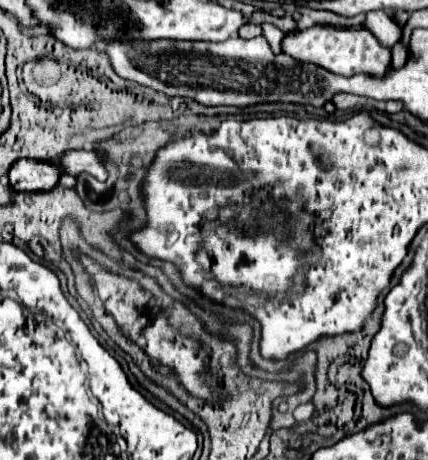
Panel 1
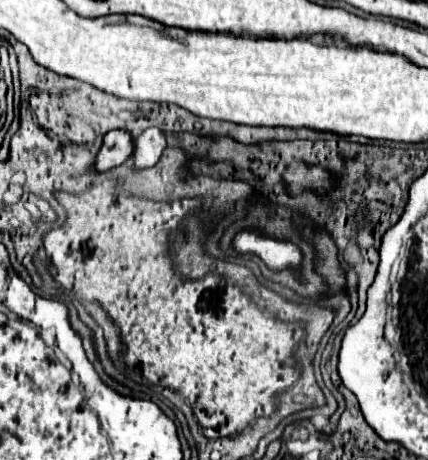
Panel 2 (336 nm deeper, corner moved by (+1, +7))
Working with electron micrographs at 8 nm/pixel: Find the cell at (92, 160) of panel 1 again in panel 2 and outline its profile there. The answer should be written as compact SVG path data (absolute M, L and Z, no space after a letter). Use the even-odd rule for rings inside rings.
M156 127L146 129L140 137L134 137L134 151L132 151L132 167L146 169L158 163L162 151L166 147L164 133Z

